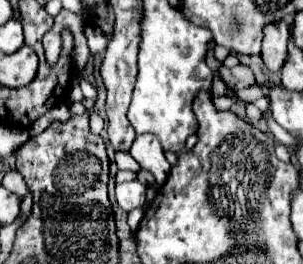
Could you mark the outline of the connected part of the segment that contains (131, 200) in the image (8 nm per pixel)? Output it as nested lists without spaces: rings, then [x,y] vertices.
[[[137,179],[129,181],[129,183],[121,183],[121,185],[115,187],[117,203],[123,211],[143,207],[145,205],[145,193],[147,193],[147,187],[143,183],[139,183]]]

